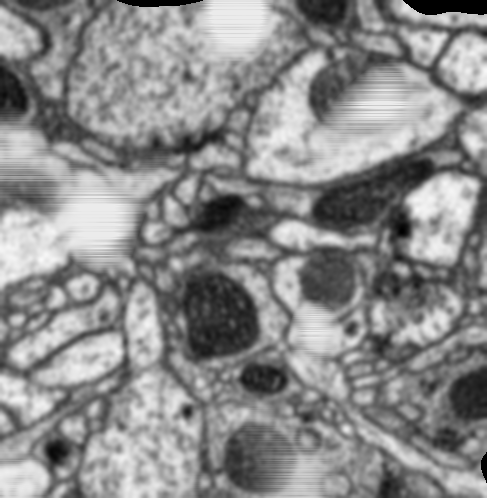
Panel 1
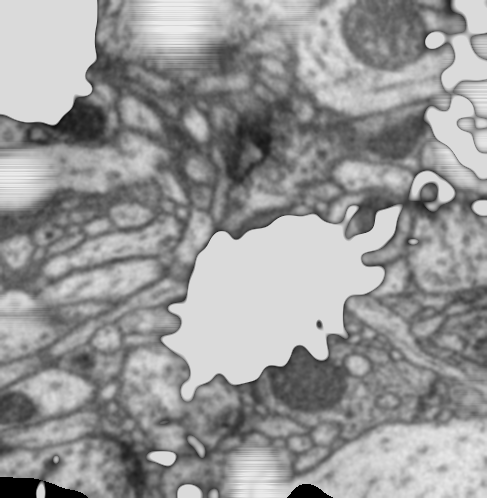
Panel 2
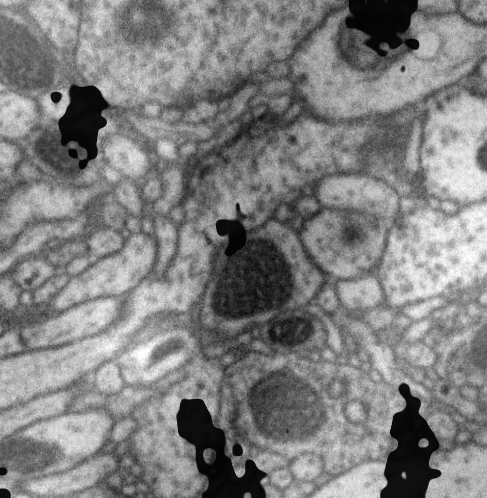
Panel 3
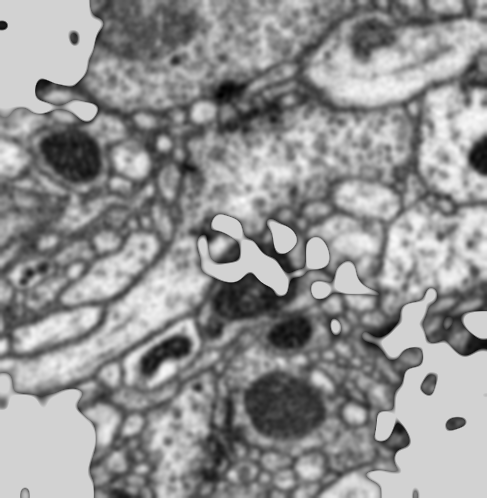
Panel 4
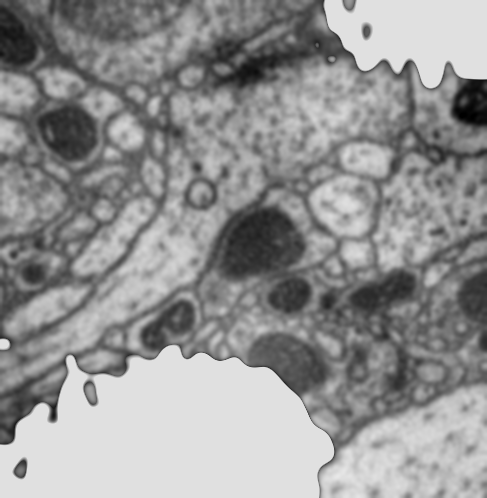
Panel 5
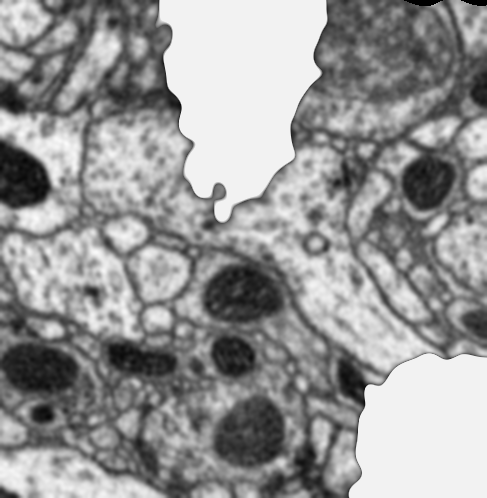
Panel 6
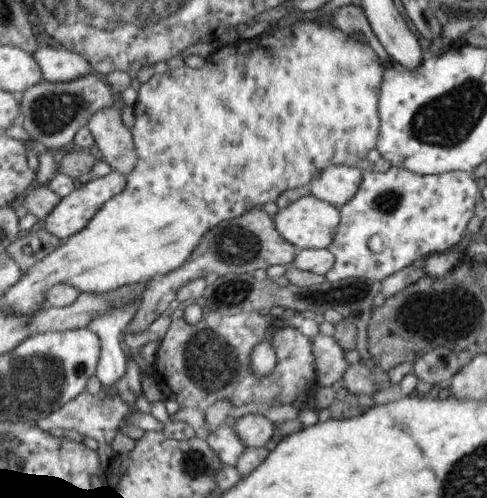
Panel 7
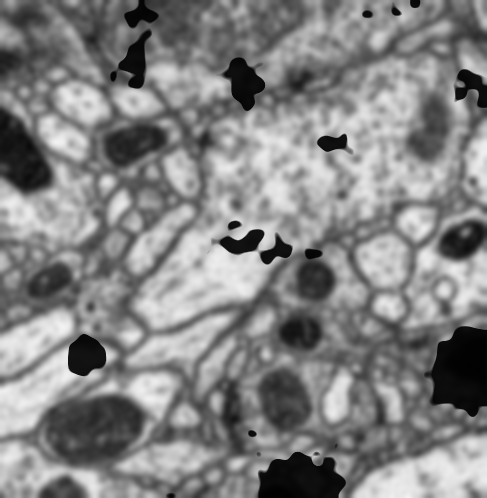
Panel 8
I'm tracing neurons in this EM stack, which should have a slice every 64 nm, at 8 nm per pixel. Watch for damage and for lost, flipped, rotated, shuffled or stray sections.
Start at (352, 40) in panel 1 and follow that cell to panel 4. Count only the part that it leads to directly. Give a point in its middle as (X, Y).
(441, 0)

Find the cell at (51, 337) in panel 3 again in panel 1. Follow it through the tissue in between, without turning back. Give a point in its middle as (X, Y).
(87, 360)

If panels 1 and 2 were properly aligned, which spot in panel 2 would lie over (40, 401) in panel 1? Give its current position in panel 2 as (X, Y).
(68, 318)

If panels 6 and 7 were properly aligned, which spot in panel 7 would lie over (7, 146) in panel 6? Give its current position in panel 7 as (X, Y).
(454, 94)

